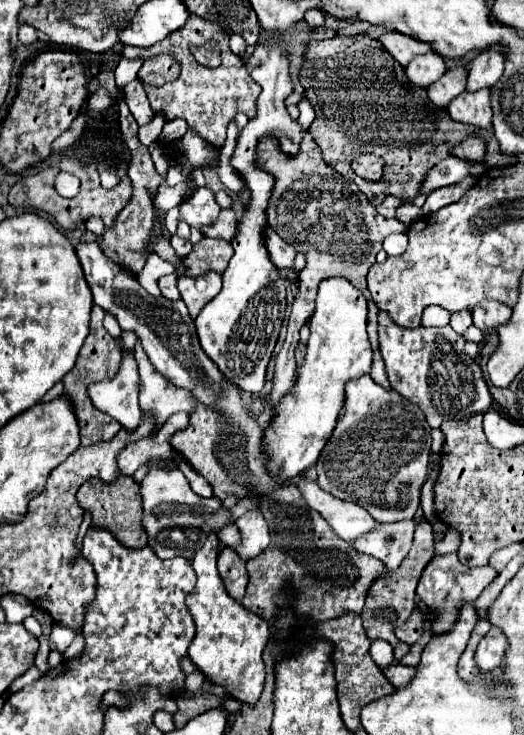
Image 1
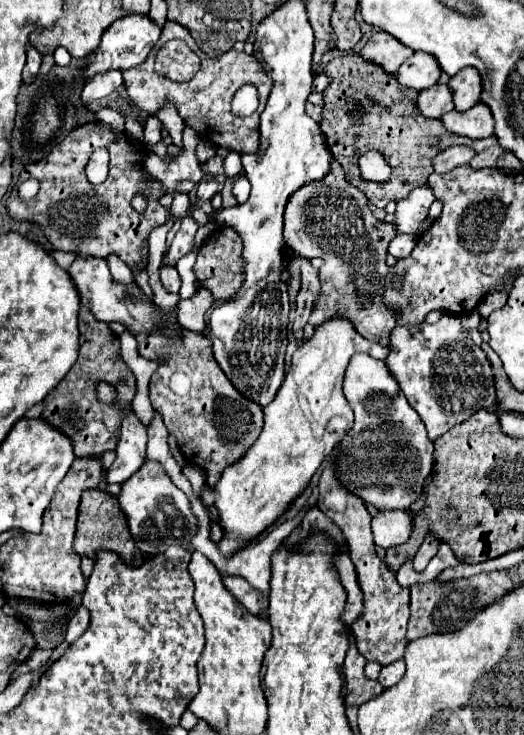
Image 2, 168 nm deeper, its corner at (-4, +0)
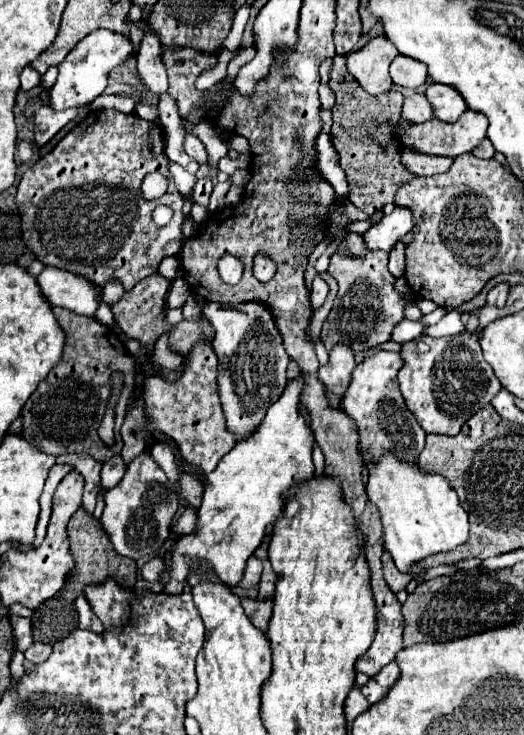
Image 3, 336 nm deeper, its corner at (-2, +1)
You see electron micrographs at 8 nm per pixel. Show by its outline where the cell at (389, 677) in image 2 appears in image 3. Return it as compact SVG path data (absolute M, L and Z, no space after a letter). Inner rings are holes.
M390 662L376 676L372 676L366 682L366 686L362 686L362 694L370 700L370 704L376 704L388 694L388 690L398 682L398 678L400 678L400 668L396 662Z

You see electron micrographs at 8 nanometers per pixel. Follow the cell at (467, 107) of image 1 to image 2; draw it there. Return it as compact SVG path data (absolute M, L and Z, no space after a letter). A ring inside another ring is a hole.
M482 101L468 111L450 111L442 119L444 127L456 135L466 135L472 139L482 139L494 135L494 117L488 105Z

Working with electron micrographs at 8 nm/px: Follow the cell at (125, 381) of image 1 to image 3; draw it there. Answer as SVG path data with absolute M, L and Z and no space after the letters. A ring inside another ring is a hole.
M114 456L112 460L108 460L104 466L102 466L102 482L100 482L100 490L110 490L114 488L120 478L124 476L126 472L126 466L122 462L120 456Z

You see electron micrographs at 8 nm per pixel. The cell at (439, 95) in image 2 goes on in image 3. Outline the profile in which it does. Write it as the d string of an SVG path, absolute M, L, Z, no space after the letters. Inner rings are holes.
M410 94L406 100L404 100L404 106L402 106L402 112L400 112L400 118L404 122L410 122L410 124L420 124L420 122L426 122L430 120L430 104L426 104L426 96L422 94Z

